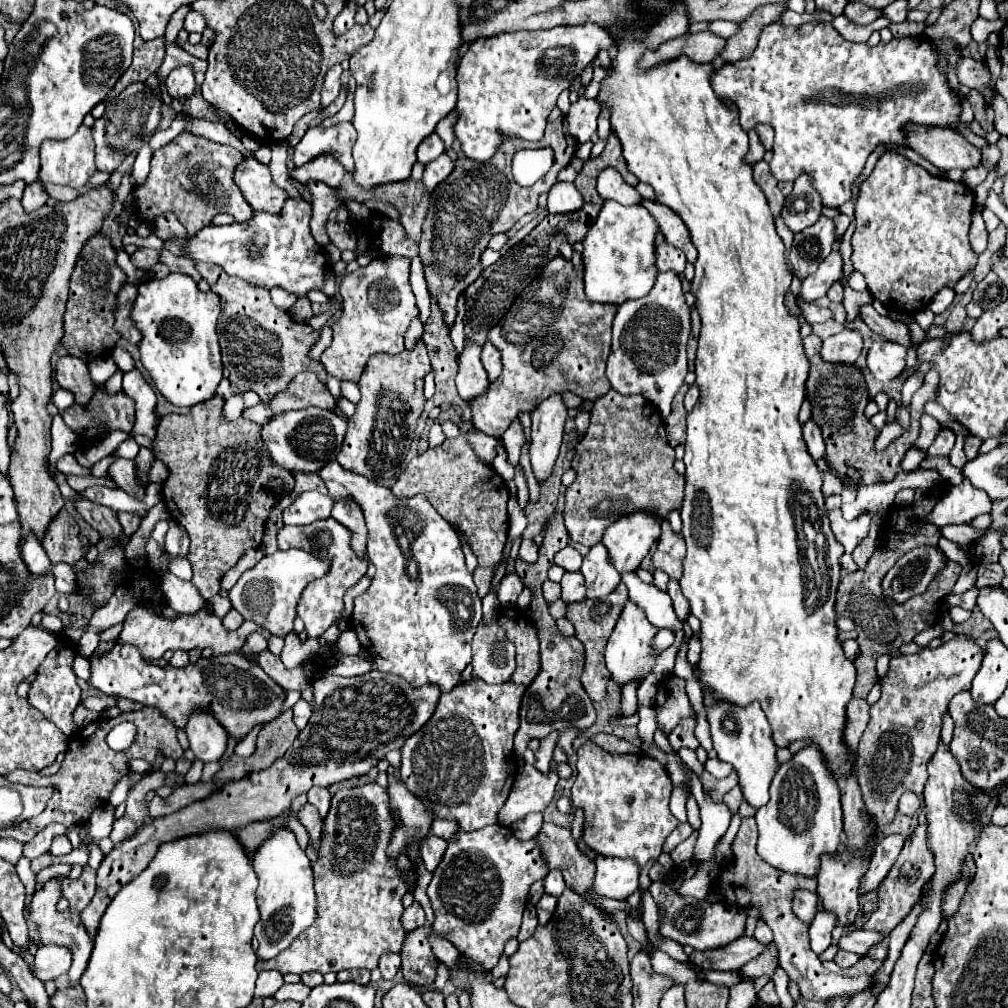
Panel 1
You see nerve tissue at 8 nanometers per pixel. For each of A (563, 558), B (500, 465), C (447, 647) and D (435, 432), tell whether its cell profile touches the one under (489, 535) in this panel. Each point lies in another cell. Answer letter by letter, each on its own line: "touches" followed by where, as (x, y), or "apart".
A: apart
B: touches (498, 474)
C: touches (428, 501)
D: touches (438, 444)

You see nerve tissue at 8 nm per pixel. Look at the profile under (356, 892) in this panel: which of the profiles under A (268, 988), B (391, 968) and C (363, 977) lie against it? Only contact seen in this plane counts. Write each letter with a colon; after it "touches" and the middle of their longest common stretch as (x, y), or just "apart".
A: touches (272, 969)
B: touches (386, 953)
C: touches (355, 969)

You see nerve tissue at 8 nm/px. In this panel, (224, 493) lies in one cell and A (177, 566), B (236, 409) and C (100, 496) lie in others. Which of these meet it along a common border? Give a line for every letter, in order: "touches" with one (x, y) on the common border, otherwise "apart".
A: touches (190, 567)
B: touches (228, 418)
C: touches (162, 493)

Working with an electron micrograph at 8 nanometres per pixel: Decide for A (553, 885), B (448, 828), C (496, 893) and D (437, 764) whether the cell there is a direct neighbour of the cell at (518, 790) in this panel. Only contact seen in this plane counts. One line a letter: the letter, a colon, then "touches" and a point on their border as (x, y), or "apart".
A: apart
B: apart
C: touches (503, 824)
D: touches (507, 795)

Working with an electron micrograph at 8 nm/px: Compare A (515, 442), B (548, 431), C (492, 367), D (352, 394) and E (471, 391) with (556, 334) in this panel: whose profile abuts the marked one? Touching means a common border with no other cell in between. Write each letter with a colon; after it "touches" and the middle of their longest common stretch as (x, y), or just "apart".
A: touches (507, 427)
B: touches (544, 398)
C: touches (500, 358)
D: apart
E: touches (481, 395)

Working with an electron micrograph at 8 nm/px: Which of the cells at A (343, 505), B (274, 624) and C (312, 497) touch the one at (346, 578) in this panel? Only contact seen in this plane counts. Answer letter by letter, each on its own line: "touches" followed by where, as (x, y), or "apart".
A: touches (349, 538)
B: touches (315, 579)
C: touches (308, 524)

